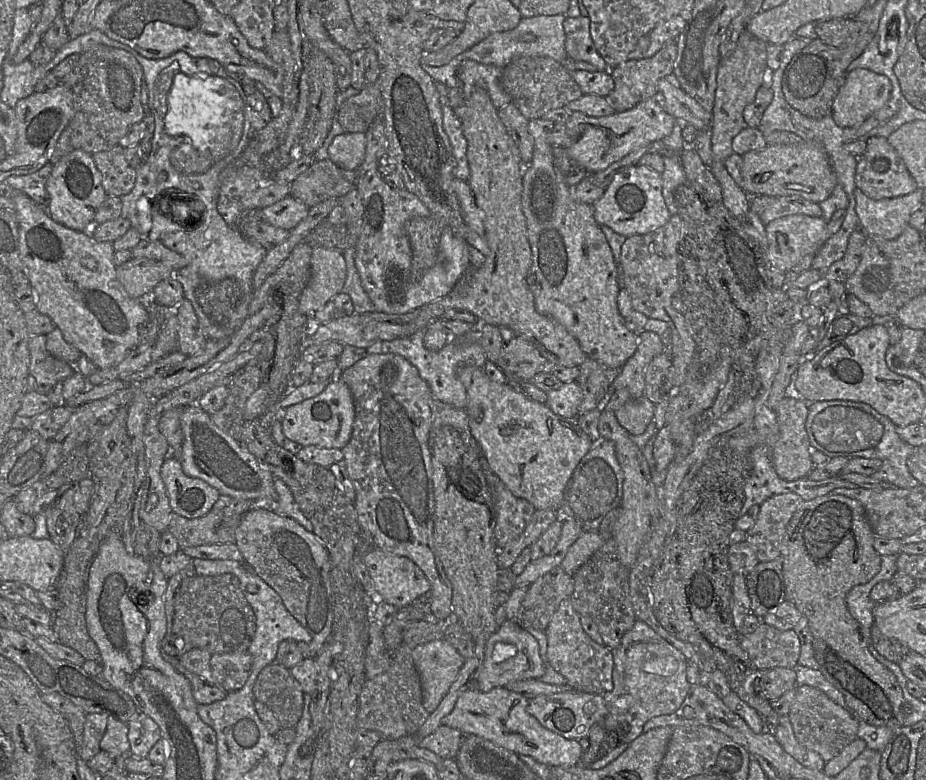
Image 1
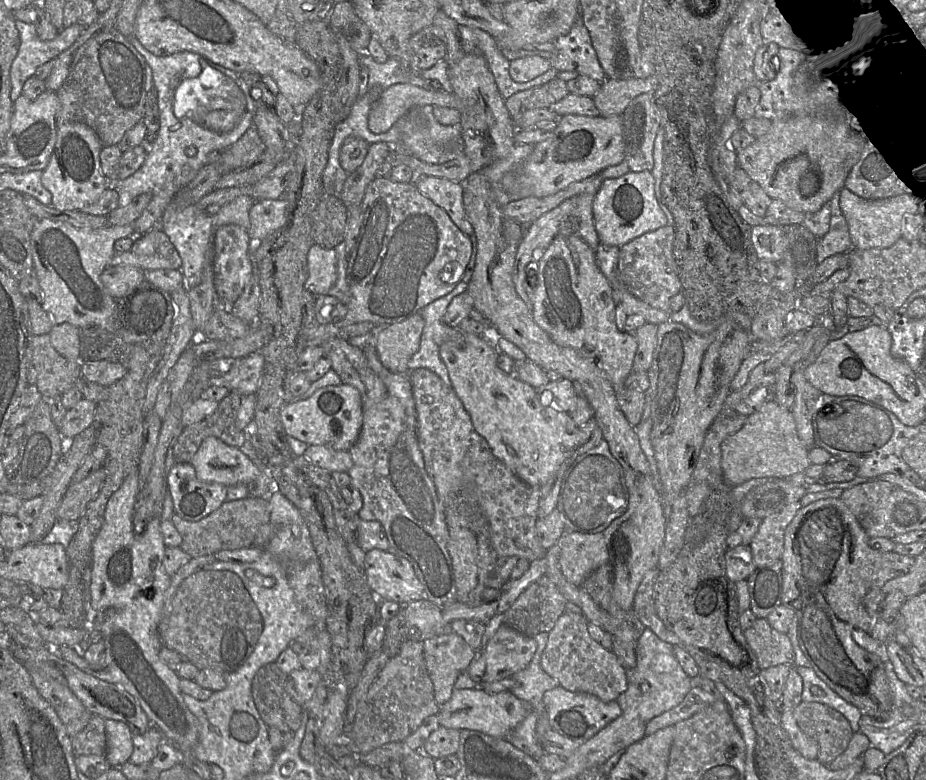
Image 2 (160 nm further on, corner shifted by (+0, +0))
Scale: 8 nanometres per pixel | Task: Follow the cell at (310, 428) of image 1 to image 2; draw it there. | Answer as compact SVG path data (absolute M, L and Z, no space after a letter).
M340 383L325 386L307 399L287 401L281 410L281 422L287 436L307 445L348 451L358 439L362 428L362 399L358 390L351 385Z

